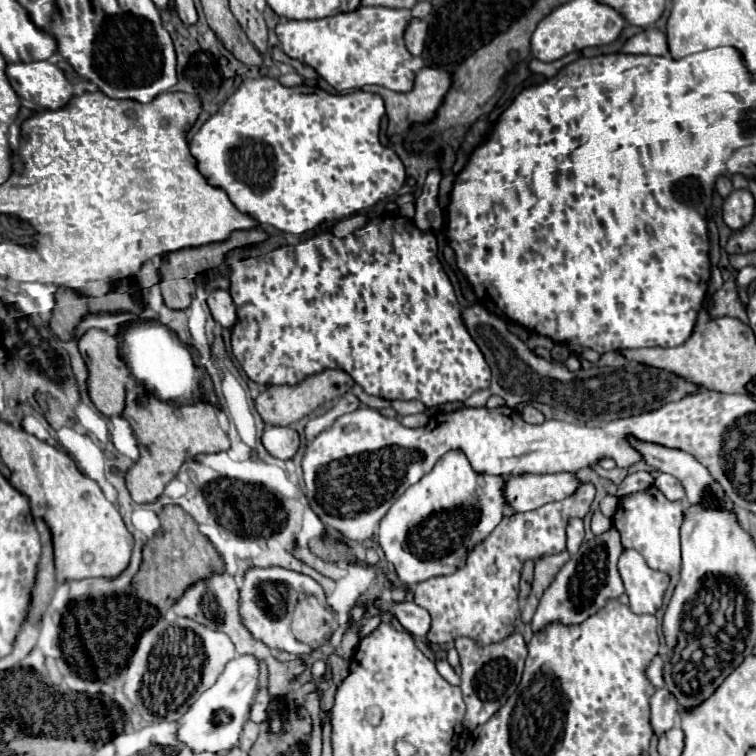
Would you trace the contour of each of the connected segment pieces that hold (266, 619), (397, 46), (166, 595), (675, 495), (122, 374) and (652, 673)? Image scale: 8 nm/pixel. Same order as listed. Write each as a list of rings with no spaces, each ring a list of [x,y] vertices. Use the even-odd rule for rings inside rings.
[[[250,568],[240,588],[240,614],[242,614],[244,626],[250,630],[250,634],[256,640],[262,640],[268,648],[286,650],[290,654],[310,654],[310,646],[298,642],[288,628],[290,616],[292,616],[294,604],[298,602],[300,592],[314,594],[320,602],[324,600],[322,586],[310,576],[298,574],[286,568]]]
[[[360,6],[354,12],[318,20],[282,20],[276,26],[276,34],[286,56],[314,68],[338,92],[366,84],[378,84],[394,92],[410,92],[414,88],[414,72],[406,62],[412,60],[412,54],[404,44],[404,32],[410,22],[410,10]]]
[[[166,506],[160,514],[160,522],[162,534],[156,534],[144,546],[144,562],[140,572],[134,576],[132,588],[140,600],[146,600],[160,612],[166,612],[190,586],[194,586],[194,582],[210,578],[210,574],[222,574],[224,560],[212,542],[198,530],[194,518],[180,506]]]
[[[660,474],[654,484],[668,500],[684,500],[686,498],[686,494],[682,490],[682,484],[670,474]]]
[[[88,330],[78,340],[78,348],[90,370],[88,390],[90,390],[92,402],[106,418],[120,416],[124,410],[124,404],[126,404],[126,382],[130,378],[130,370],[126,368],[126,364],[122,362],[120,354],[118,354],[118,336],[112,336],[104,330]]]
[[[654,656],[652,662],[648,664],[646,668],[646,676],[648,680],[652,682],[654,688],[662,688],[664,686],[664,678],[662,678],[662,666],[664,666],[664,660],[660,656]]]

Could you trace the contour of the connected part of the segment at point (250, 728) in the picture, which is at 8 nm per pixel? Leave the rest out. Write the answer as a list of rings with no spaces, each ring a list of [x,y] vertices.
[[[248,720],[248,722],[244,724],[244,732],[242,732],[242,736],[240,736],[240,748],[242,748],[242,750],[250,750],[252,744],[258,740],[258,734],[260,734],[260,726]]]

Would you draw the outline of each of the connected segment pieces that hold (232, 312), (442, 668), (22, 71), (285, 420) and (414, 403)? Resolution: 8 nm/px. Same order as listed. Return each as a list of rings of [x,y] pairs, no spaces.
[[[216,290],[210,298],[208,298],[208,306],[210,306],[210,312],[214,316],[214,320],[230,330],[230,326],[234,326],[234,322],[238,322],[238,314],[236,314],[236,306],[234,306],[234,300],[230,298],[230,292],[224,292],[224,290]]]
[[[436,660],[436,668],[438,668],[438,672],[440,672],[450,684],[460,684],[460,676],[452,670],[452,666],[448,664],[448,660]]]
[[[52,62],[8,64],[8,80],[20,96],[21,107],[37,110],[60,110],[74,98],[74,88],[64,72]]]
[[[330,368],[312,376],[306,376],[302,382],[298,382],[298,386],[268,386],[254,402],[256,402],[256,410],[260,412],[266,424],[290,426],[300,418],[304,418],[306,414],[314,412],[318,406],[342,396],[350,386],[352,386],[352,378],[344,370]]]
[[[394,400],[392,408],[400,414],[400,416],[408,416],[408,414],[420,414],[426,410],[426,406],[418,400]]]

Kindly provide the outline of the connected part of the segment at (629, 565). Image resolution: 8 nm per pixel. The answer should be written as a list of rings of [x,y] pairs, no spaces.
[[[636,550],[622,552],[618,570],[630,598],[630,610],[636,614],[656,614],[662,606],[670,576],[660,570],[652,570]]]

